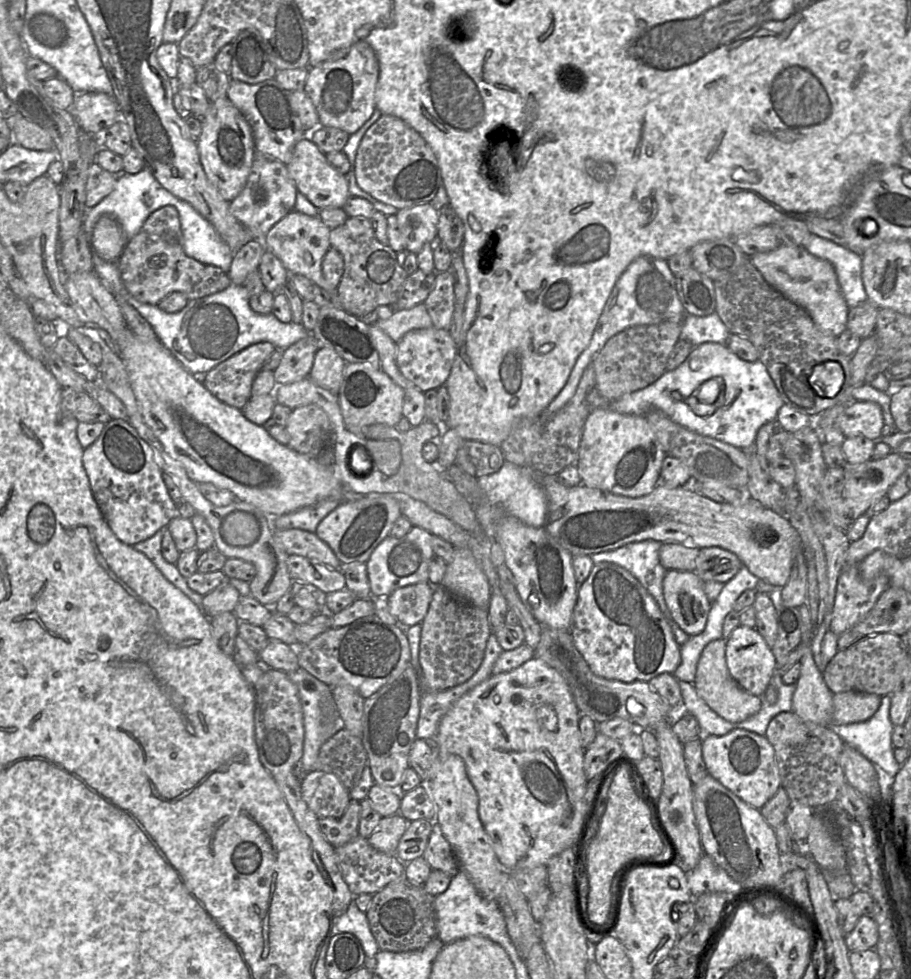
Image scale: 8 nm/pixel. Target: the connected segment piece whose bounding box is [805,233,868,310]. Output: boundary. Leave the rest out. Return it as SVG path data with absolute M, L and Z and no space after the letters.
M813 233L805 248L810 254L827 260L833 265L849 310L868 300L862 280L861 255Z

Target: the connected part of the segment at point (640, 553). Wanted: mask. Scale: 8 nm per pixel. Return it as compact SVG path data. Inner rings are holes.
M644 540L590 556L594 564L610 562L628 570L655 599L663 615L670 619L663 596L662 582L667 570L659 561L661 545L658 541Z

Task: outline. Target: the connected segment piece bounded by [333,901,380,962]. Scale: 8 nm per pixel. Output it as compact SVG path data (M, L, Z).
M353 901L342 915L335 918L333 935L344 932L353 934L360 941L367 962L375 958L380 949L371 933L366 913L361 912Z

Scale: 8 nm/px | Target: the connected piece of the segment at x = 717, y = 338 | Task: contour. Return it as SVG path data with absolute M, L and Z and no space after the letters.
M716 311L708 316L686 314L679 340L686 340L694 347L706 342L726 344L730 334Z

